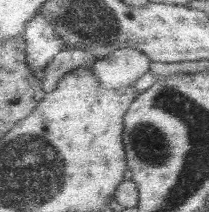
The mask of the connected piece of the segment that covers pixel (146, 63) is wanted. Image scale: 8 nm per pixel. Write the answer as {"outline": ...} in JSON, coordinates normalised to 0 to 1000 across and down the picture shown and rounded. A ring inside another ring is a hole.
{"outline":[[[608,222],[555,236],[522,264],[464,278],[440,325],[488,410],[584,420],[584,410],[636,406],[689,344],[718,340],[722,292],[722,278],[684,241],[636,222]]]}

